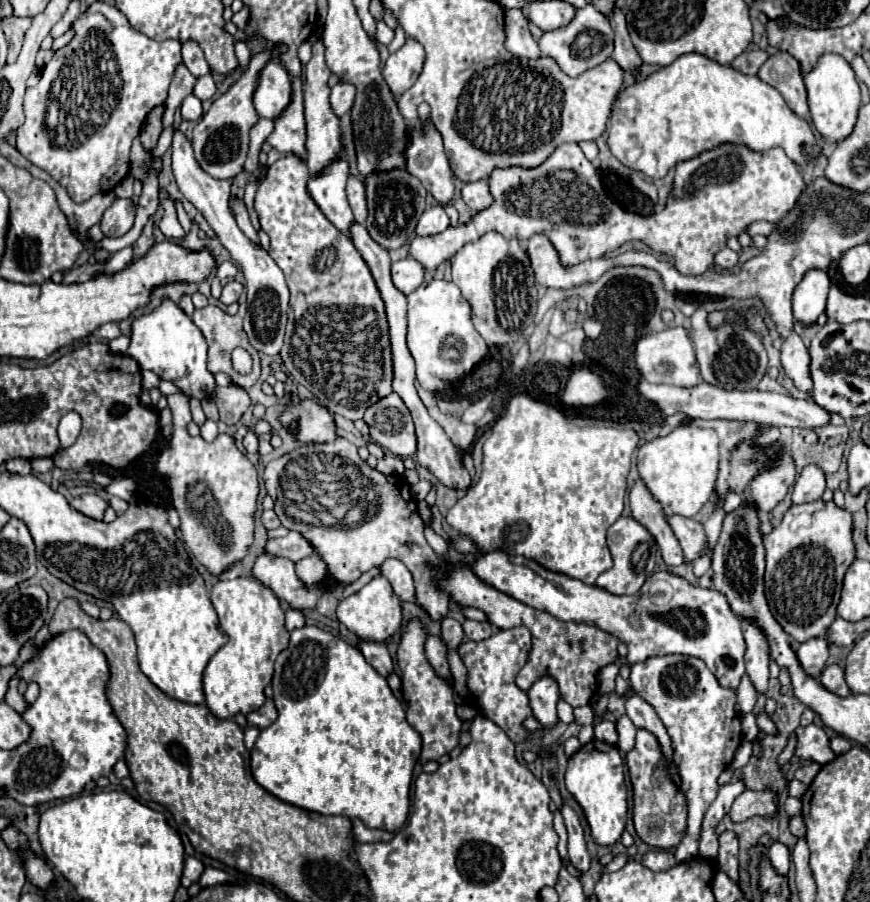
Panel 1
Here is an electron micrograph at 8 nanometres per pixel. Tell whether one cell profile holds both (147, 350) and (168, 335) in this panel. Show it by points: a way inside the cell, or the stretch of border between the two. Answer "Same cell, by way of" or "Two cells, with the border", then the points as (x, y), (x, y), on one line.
Same cell, by way of (152, 350)

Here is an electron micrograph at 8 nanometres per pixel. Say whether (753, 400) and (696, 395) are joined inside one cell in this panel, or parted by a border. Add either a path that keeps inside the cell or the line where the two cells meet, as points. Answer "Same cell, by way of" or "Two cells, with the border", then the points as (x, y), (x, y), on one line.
Same cell, by way of (724, 395)

